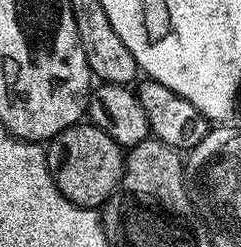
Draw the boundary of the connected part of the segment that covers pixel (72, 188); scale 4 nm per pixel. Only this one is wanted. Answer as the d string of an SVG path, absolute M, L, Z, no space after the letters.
M91 122L72 124L46 144L48 173L58 190L80 208L99 209L112 196L124 173L124 157L119 144Z

